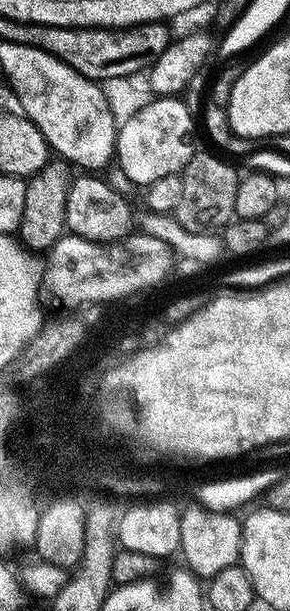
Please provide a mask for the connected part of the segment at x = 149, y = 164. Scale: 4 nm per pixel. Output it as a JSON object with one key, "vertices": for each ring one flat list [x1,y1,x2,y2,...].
{"vertices":[[157,96,131,120,117,127,115,164,134,187,148,188,163,176,180,174,195,153,193,114,177,96]]}

